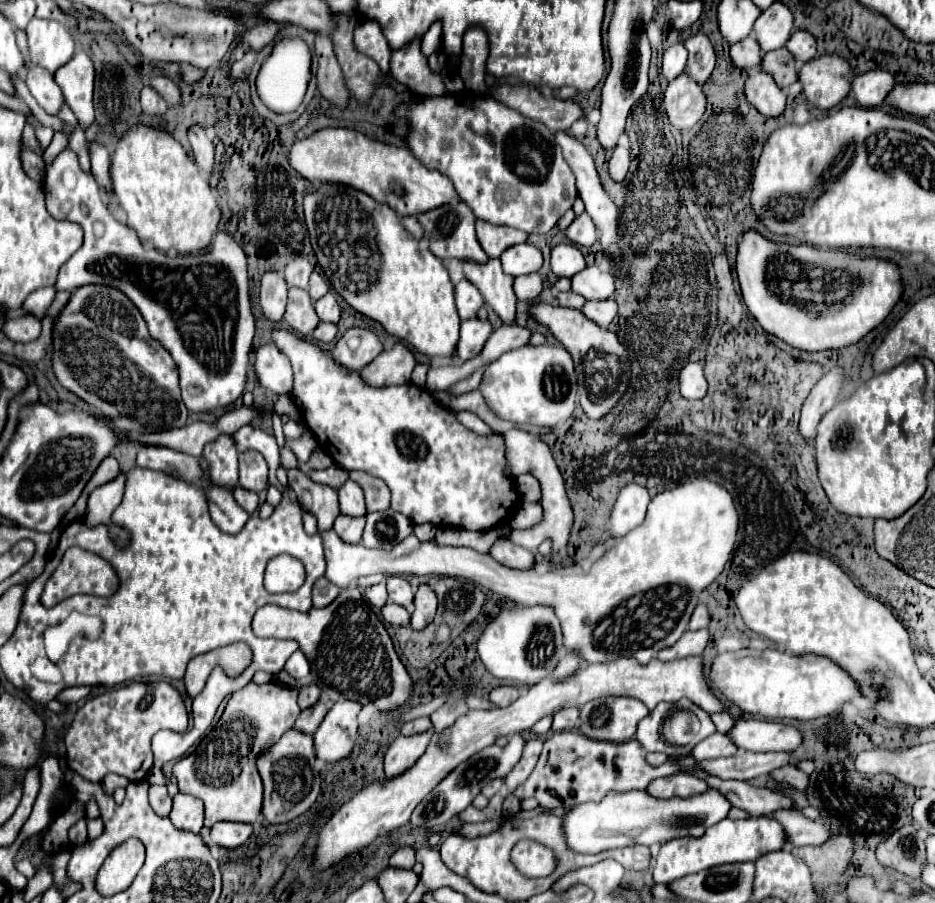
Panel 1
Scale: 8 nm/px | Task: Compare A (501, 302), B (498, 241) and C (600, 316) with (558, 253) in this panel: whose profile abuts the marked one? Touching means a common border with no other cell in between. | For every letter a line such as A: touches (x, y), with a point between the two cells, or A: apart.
A: apart
B: apart
C: apart

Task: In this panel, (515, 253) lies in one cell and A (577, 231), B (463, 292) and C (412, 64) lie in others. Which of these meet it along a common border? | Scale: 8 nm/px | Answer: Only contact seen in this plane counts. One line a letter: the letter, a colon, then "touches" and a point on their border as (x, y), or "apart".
A: apart
B: apart
C: apart

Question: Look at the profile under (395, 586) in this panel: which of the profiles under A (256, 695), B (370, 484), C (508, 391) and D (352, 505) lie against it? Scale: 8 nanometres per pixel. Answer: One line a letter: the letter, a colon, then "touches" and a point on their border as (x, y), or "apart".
A: apart
B: apart
C: apart
D: apart

